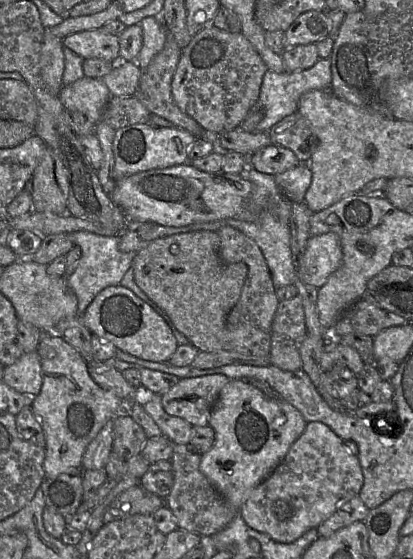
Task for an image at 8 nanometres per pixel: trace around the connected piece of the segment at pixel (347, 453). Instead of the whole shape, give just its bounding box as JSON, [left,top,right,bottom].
[239,422,363,543]

